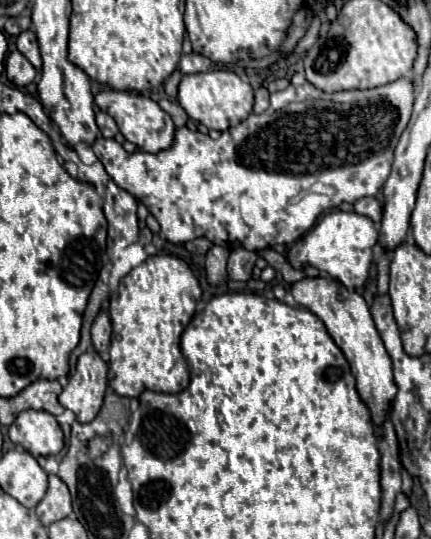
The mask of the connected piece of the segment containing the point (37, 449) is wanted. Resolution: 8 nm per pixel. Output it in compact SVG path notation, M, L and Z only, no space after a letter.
M25 410L9 426L13 444L23 446L29 454L57 456L63 450L63 430L55 416L43 410Z

